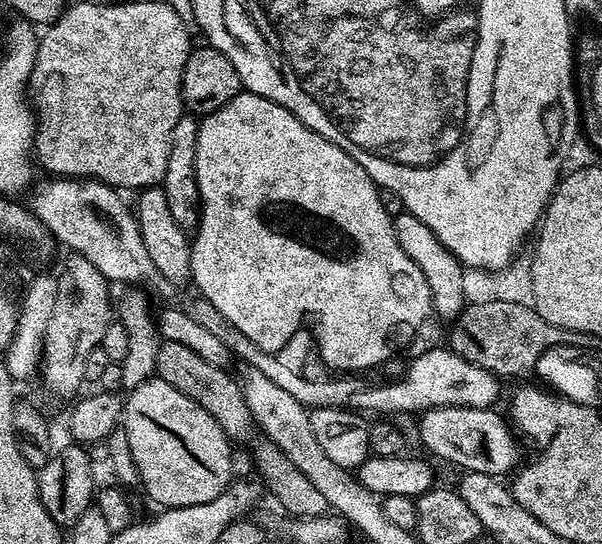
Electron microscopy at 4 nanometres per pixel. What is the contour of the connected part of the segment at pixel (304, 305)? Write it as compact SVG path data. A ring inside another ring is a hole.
M243 89L236 97L232 97L232 101L228 101L228 105L210 115L201 116L196 137L196 181L202 198L202 219L192 239L190 278L193 286L198 286L197 294L212 301L212 305L216 305L222 316L232 321L232 325L236 325L236 329L240 329L248 341L256 341L256 345L265 351L281 352L285 348L282 346L301 329L302 322L307 319L314 326L318 351L334 373L362 373L358 371L388 362L397 351L403 351L406 357L413 357L435 346L434 334L438 331L440 320L434 314L428 281L424 281L424 273L420 273L416 261L412 261L412 257L400 249L400 241L396 241L394 232L394 220L391 215L384 213L384 205L380 205L378 184L355 159L344 153L344 149L308 129L308 125L288 113L284 105L276 105L276 101L268 101L268 97L260 97Z

